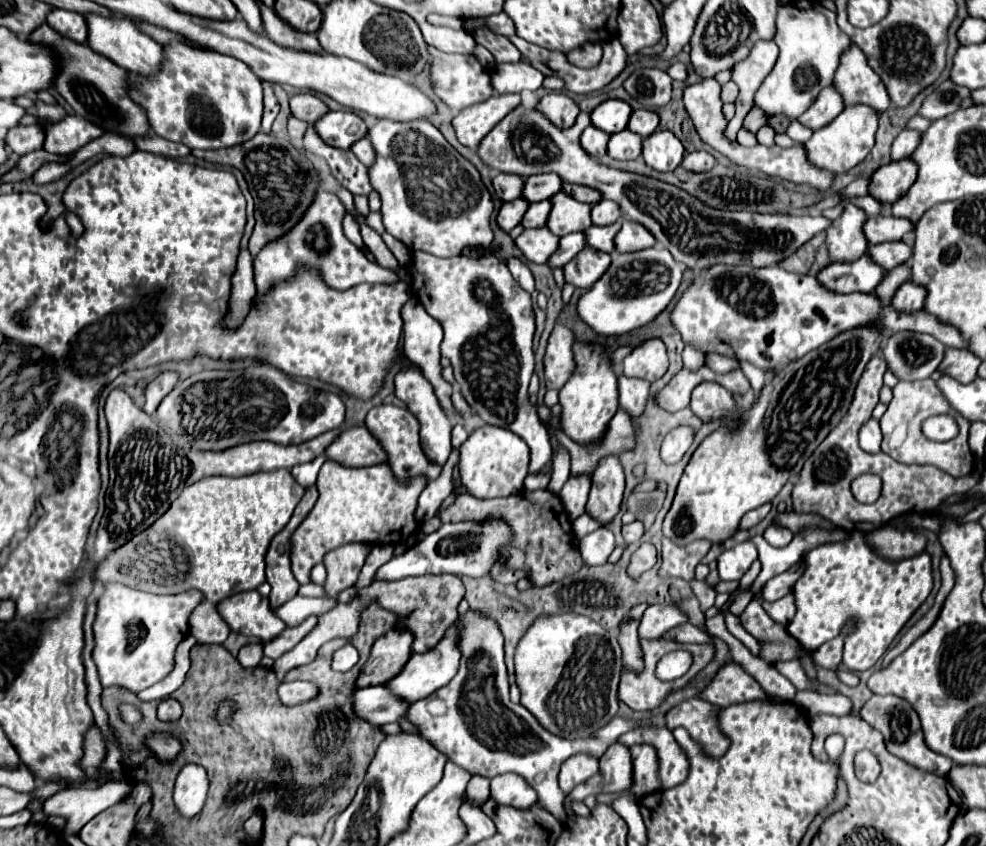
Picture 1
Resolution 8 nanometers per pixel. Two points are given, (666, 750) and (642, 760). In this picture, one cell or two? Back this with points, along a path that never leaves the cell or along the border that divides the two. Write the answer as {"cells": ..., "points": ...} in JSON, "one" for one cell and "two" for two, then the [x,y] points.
{"cells":"two","points":[[630,748],[633,747],[633,745],[641,743],[646,743],[650,746],[655,747],[658,757],[658,782],[661,782],[662,789]]}

